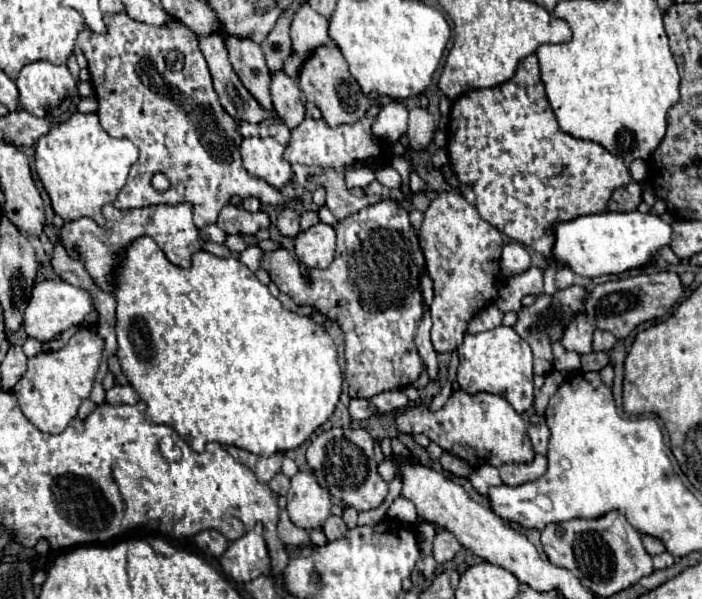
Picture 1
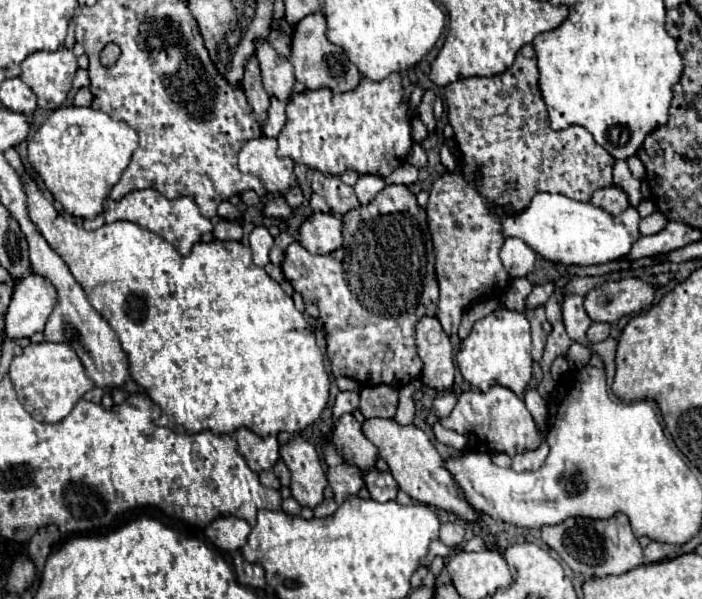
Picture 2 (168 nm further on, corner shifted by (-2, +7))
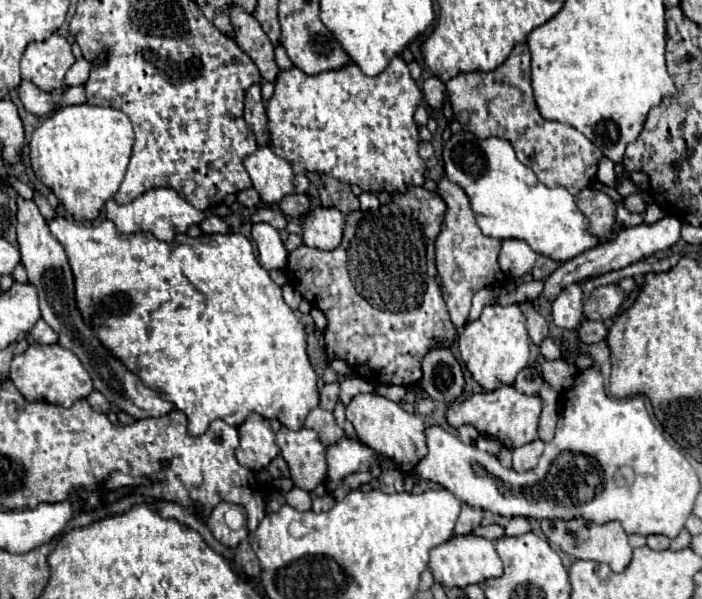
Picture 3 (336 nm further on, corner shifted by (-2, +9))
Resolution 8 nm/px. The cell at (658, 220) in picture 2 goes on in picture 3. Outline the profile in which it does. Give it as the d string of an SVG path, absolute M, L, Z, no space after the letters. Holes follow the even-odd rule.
M617 203L617 225L619 227L633 227L633 225L641 225L641 223L643 223L643 215L629 213L621 203Z

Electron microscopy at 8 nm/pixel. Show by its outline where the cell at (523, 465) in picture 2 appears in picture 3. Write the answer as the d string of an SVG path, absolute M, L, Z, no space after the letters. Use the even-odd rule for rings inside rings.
M535 439L523 447L513 449L513 469L517 473L533 469L537 465L541 453L543 453L543 441L541 439Z

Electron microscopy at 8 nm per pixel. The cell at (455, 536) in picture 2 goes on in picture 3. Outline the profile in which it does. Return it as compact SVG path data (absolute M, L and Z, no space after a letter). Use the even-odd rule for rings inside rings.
M465 505L459 519L457 519L457 525L455 525L455 533L457 535L463 535L463 533L471 533L473 529L477 529L481 525L481 519L483 519L485 511L479 509L479 507L471 507L471 505Z

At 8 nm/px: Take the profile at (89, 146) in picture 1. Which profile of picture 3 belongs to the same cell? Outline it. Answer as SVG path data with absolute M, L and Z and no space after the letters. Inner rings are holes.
M75 105L57 109L41 127L35 129L29 149L31 167L73 219L93 221L105 201L111 199L125 175L133 147L133 127L129 117L111 107Z

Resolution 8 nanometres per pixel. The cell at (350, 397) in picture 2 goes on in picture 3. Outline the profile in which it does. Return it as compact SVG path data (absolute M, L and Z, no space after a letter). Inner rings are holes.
M331 383L331 385L323 385L323 389L319 391L319 407L333 411L335 403L339 401L339 385Z

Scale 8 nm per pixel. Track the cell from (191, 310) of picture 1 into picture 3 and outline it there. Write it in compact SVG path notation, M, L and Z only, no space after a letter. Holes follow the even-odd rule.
M55 217L49 221L49 229L53 237L63 245L69 265L75 277L75 301L77 309L85 321L85 325L93 331L93 335L101 341L101 345L117 357L131 373L135 373L149 389L157 391L161 399L171 401L179 411L183 411L189 419L189 433L201 435L207 431L209 423L213 419L223 419L225 423L237 427L249 413L259 413L265 419L279 419L281 425L291 427L291 429L301 429L309 411L319 405L319 389L317 389L317 375L315 369L309 363L307 357L307 341L305 341L305 329L301 321L295 317L293 309L283 301L281 287L275 285L269 277L269 273L259 265L253 245L245 235L239 233L217 233L217 235L199 235L199 237L189 237L189 235L177 235L173 241L159 241L151 233L119 233L113 225L113 221L105 219L99 225L93 226L90 223L79 224L69 223L64 217Z

